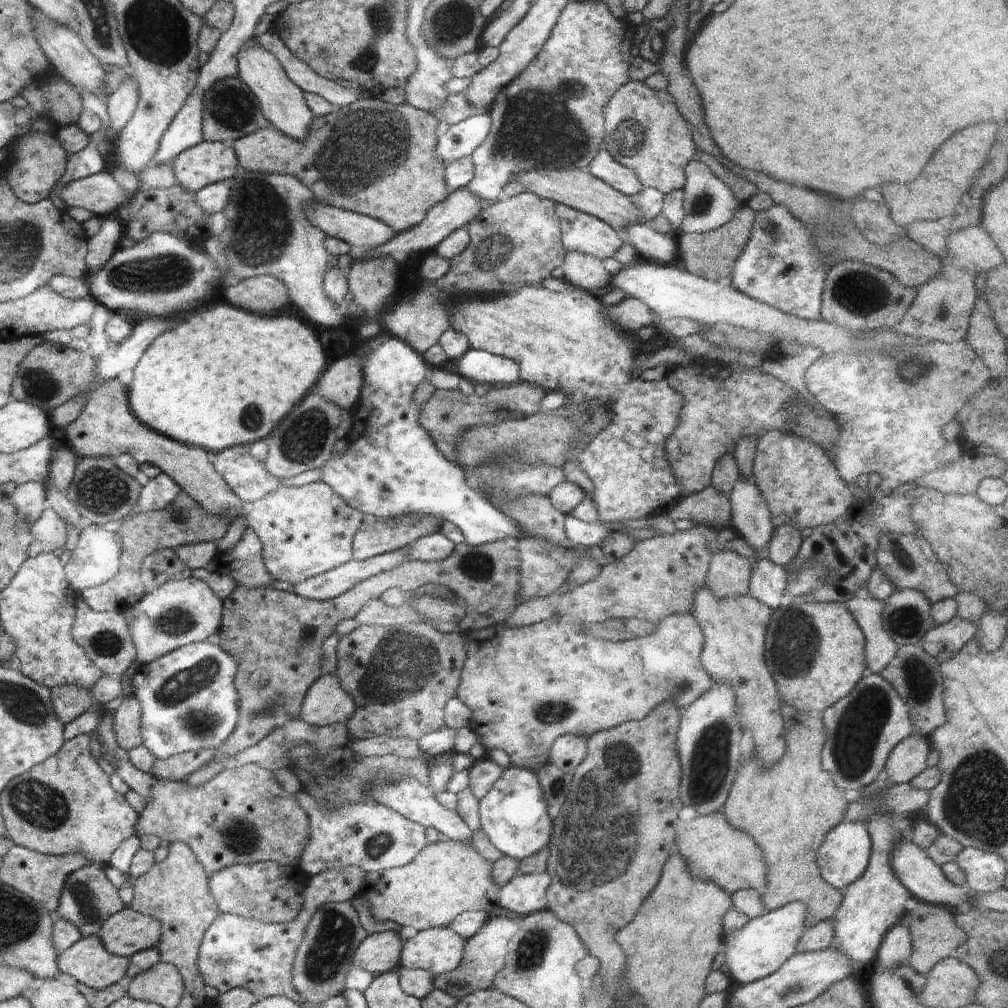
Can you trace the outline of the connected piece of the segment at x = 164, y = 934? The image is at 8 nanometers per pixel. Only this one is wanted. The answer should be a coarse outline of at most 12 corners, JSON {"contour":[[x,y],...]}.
{"contour":[[186,842],[132,881],[161,963],[207,1006],[198,954],[219,916]]}

